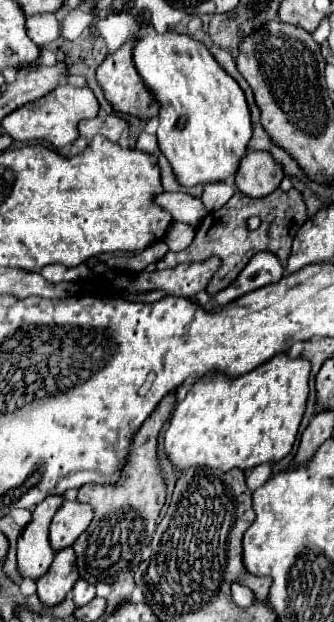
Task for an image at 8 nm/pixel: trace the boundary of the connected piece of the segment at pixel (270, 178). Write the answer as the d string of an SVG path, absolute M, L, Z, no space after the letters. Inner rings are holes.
M268 151L248 153L236 171L236 187L248 197L264 197L278 189L284 177L282 167L272 159Z

